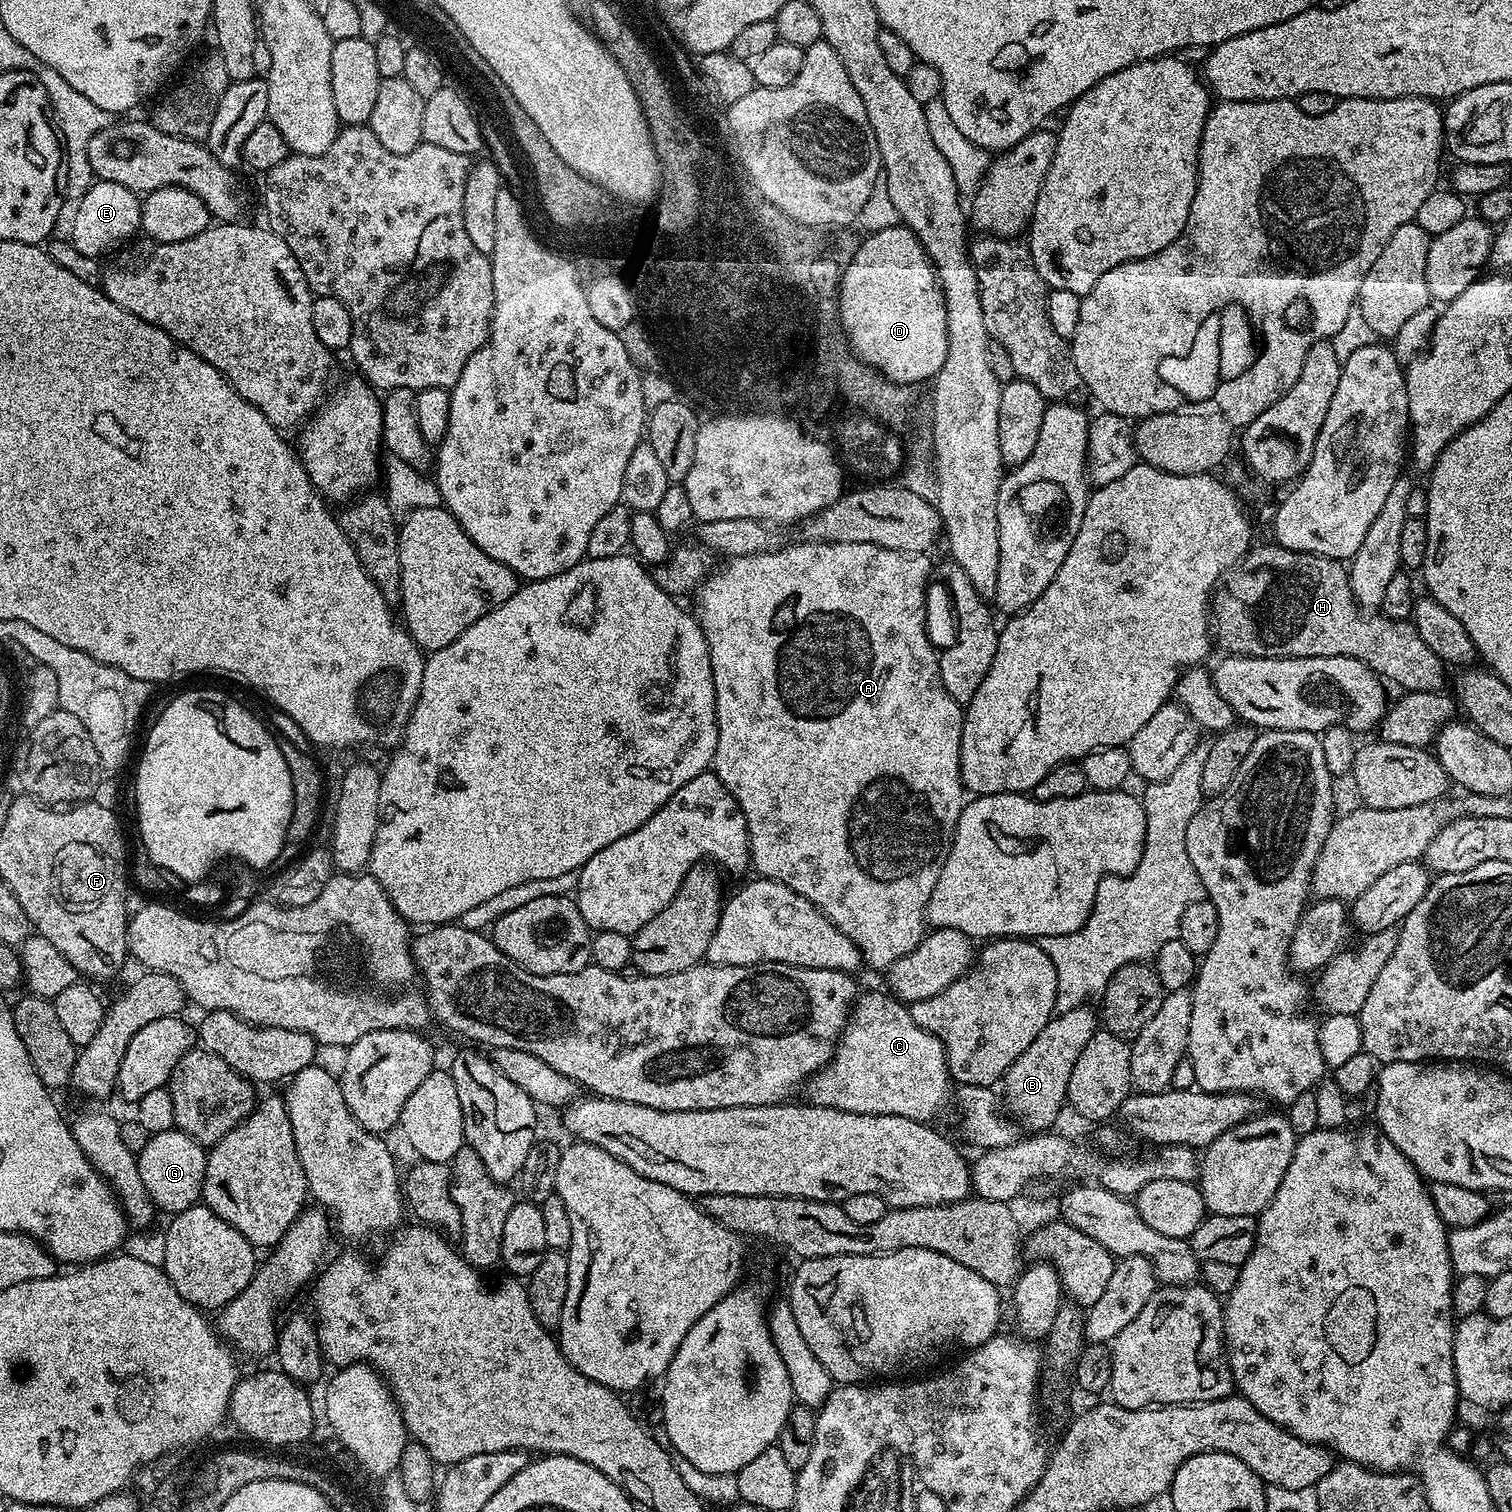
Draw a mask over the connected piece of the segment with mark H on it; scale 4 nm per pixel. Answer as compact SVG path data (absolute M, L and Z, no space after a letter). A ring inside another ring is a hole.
M1269 542L1259 548L1253 546L1248 549L1243 560L1227 573L1226 579L1222 586L1217 587L1210 601L1210 616L1214 621L1214 640L1217 645L1220 644L1225 649L1225 653L1234 656L1253 656L1254 658L1318 658L1319 656L1349 656L1355 660L1361 660L1365 666L1377 676L1385 681L1393 680L1398 687L1404 688L1405 693L1410 692L1444 692L1444 671L1446 665L1443 660L1438 658L1438 654L1434 654L1434 650L1430 650L1426 646L1426 642L1422 642L1422 638L1418 634L1418 630L1411 622L1406 620L1392 620L1383 614L1365 614L1361 605L1356 599L1356 595L1352 593L1352 587L1348 581L1348 568L1339 560L1331 560L1325 556L1318 554L1310 554L1309 552L1295 552L1289 548L1283 548L1281 544Z

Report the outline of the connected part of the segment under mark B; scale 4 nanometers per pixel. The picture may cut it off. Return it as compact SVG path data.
M1081 1006L1053 1015L1052 1021L1038 1030L1038 1038L1026 1046L1023 1054L1004 1074L1003 1103L1013 1117L1021 1116L1026 1123L1032 1124L1033 1133L1040 1134L1051 1129L1048 1127L1059 1118L1060 1107L1065 1107L1070 1074L1074 1074L1074 1062L1078 1062L1078 1054L1086 1050L1086 1042L1090 1042L1092 1033L1098 1028L1097 1013L1095 1016L1090 1009L1091 1007Z

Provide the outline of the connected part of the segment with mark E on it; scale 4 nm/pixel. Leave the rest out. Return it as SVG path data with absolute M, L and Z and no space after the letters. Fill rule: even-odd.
M103 180L90 184L87 191L79 197L72 218L73 229L68 234L73 246L87 257L100 258L106 253L109 255L135 237L135 232L141 229L141 203L137 193L118 183Z

